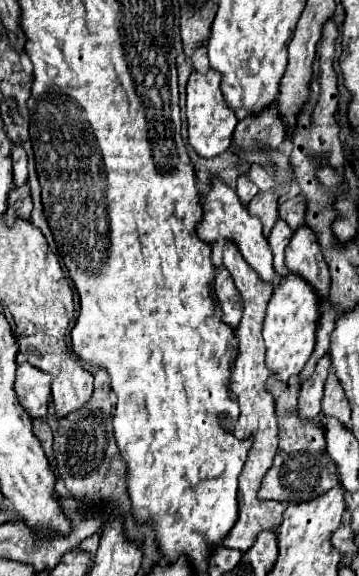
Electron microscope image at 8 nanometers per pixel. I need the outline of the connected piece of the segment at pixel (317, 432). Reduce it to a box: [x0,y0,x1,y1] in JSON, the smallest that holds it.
[259,375,341,503]

